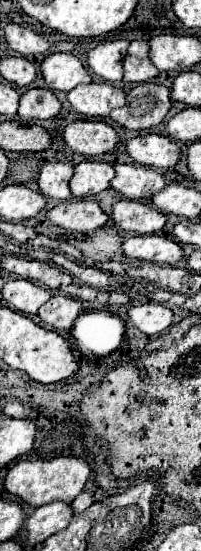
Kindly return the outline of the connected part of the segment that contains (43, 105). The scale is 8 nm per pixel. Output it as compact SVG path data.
M28 89L20 99L18 117L22 121L52 119L60 113L60 109L62 109L62 105L52 91L48 91L48 89Z

